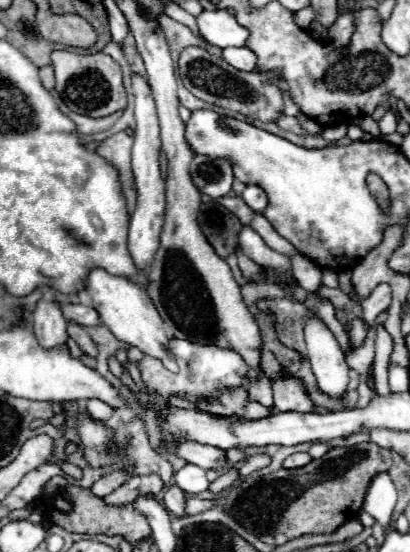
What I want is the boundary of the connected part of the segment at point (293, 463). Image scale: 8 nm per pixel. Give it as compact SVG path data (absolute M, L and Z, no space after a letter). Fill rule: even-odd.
M301 452L301 454L291 454L291 456L283 462L283 466L285 466L285 468L301 468L301 466L305 466L305 464L309 464L309 462L311 462L311 456L305 454L305 452Z

